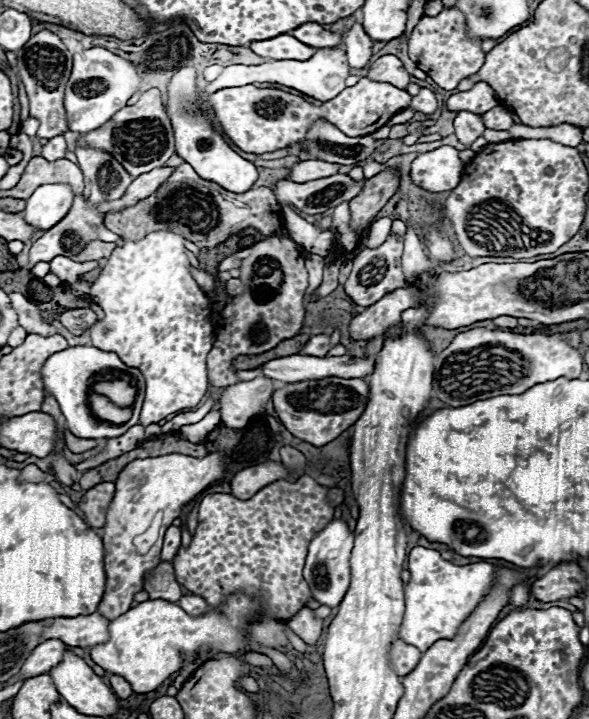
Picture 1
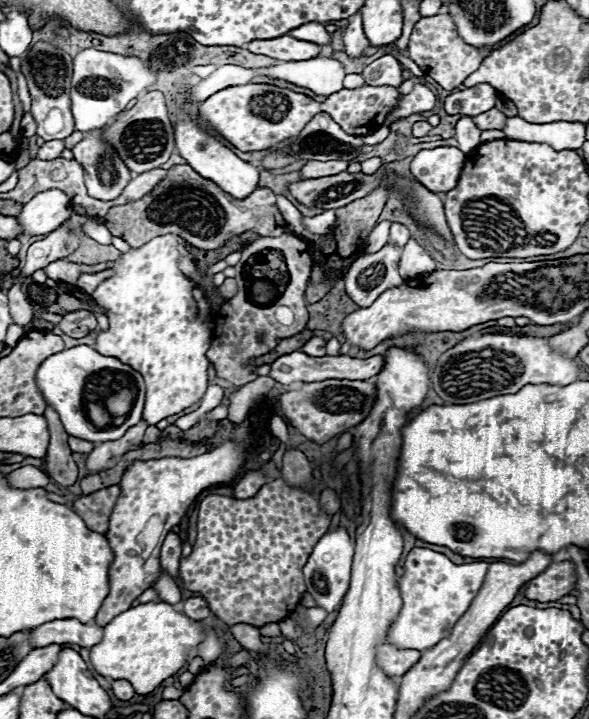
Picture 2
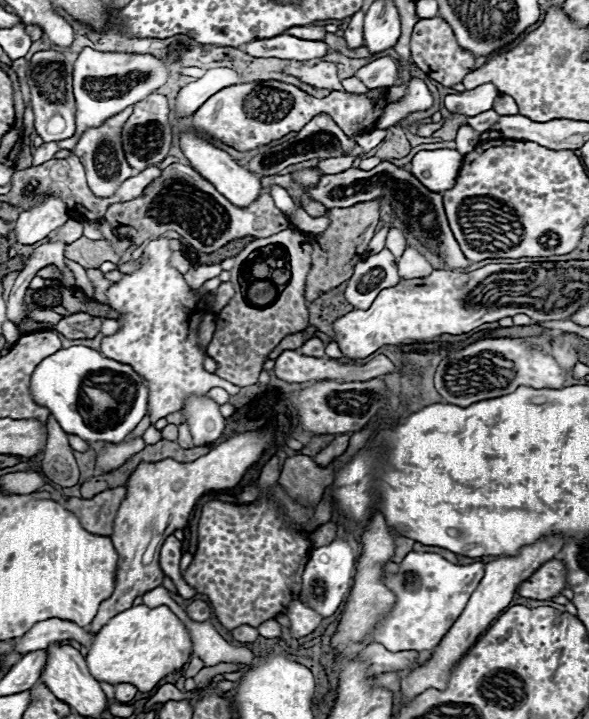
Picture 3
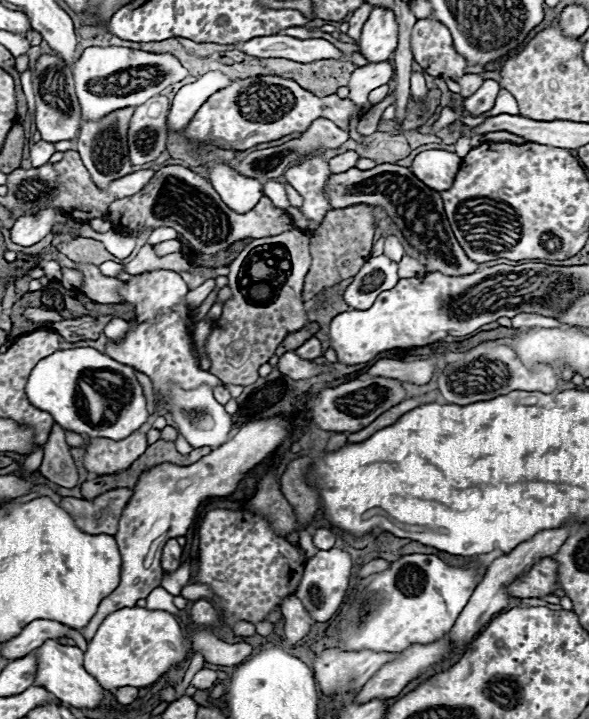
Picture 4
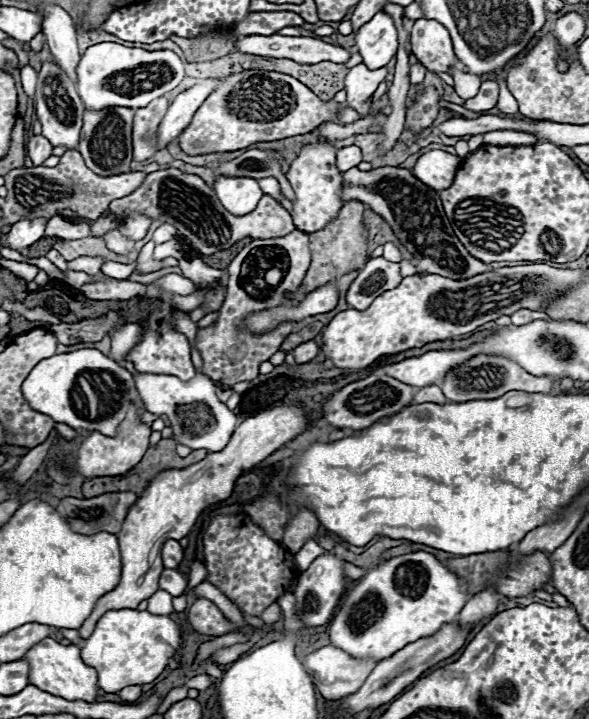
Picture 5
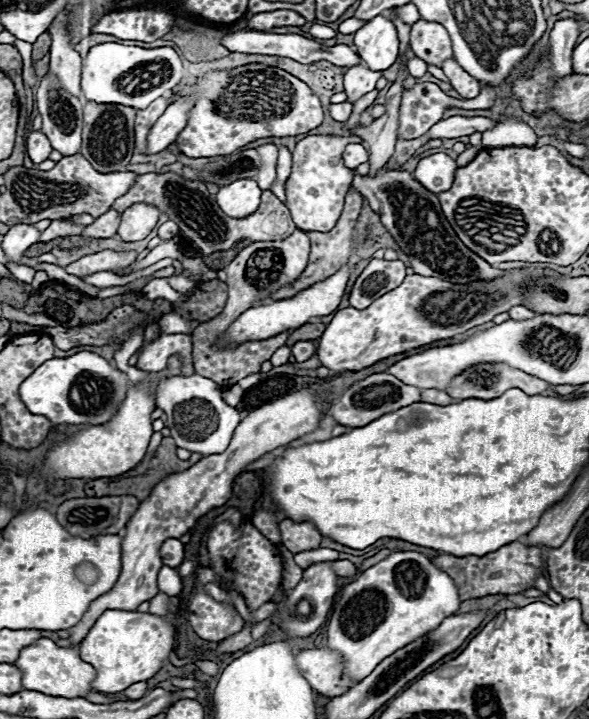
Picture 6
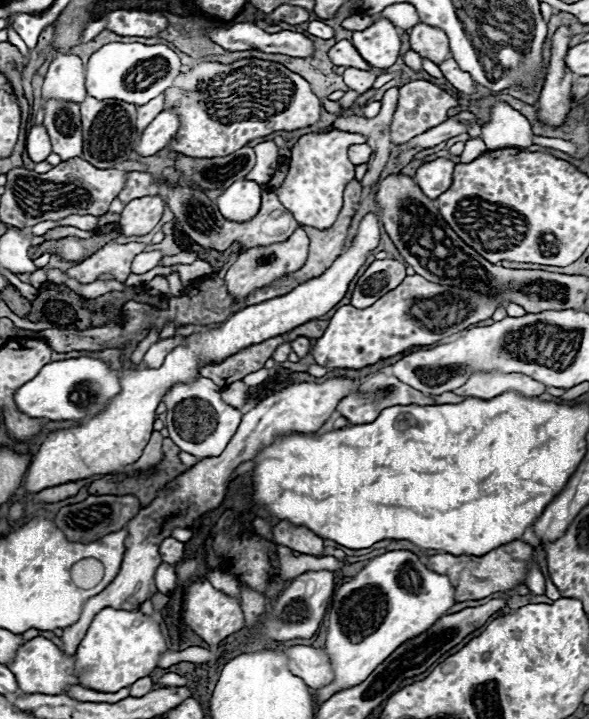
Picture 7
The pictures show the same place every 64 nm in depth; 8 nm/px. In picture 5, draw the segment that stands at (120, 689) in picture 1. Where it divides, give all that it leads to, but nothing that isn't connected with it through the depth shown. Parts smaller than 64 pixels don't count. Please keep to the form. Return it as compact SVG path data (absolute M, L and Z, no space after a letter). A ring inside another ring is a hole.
M126 686L126 688L122 688L120 692L116 692L118 696L120 696L120 700L122 702L134 702L134 700L138 700L140 698L140 694L142 694L142 686Z

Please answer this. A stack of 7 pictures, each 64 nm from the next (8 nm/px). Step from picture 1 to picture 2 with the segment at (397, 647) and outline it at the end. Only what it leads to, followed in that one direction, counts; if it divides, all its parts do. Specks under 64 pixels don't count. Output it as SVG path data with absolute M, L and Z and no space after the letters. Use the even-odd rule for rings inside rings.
M382 644L378 648L378 664L390 676L404 676L420 660L420 656L422 654L418 650L402 650L392 644Z

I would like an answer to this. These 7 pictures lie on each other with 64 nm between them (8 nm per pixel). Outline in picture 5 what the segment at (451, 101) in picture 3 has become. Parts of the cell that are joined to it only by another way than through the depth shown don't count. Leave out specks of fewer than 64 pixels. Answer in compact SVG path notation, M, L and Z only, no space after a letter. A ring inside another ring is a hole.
M484 80L480 86L480 92L465 101L463 107L472 112L486 112L494 108L498 102L498 82L496 80Z

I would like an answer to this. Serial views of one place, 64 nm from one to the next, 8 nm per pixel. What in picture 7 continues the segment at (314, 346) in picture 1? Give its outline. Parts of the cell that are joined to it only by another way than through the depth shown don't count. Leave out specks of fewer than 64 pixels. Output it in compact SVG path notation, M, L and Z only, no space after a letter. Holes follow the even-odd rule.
M296 338L290 344L292 344L292 350L298 354L298 358L304 358L312 348L312 340L310 338Z

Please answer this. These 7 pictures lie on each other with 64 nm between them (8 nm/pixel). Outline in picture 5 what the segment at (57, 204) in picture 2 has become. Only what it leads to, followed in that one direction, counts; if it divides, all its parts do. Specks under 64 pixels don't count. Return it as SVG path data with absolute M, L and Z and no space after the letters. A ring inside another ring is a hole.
M36 218L36 220L20 220L12 224L12 230L8 232L8 244L12 250L22 250L32 244L36 244L40 238L44 238L48 218Z

